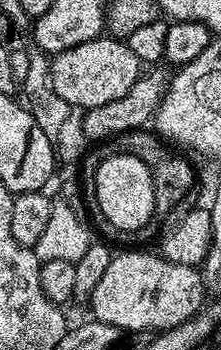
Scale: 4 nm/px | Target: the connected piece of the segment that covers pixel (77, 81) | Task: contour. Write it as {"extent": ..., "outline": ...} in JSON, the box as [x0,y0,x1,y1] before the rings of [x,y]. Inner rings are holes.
{"extent":[50,37,142,109],"outline":[[[115,37],[91,39],[82,45],[74,45],[74,49],[57,51],[50,60],[50,86],[72,109],[107,105],[117,97],[126,97],[126,93],[130,93],[130,85],[134,85],[142,74],[138,57],[130,53],[127,42]]]}

